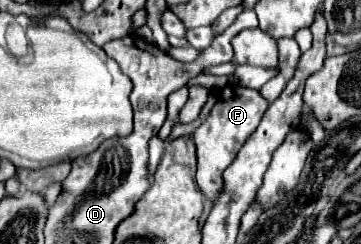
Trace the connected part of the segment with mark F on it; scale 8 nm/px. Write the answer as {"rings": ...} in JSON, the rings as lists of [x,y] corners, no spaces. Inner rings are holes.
{"rings":[[[226,86],[220,90],[218,102],[208,114],[208,118],[202,122],[202,126],[194,134],[196,142],[196,158],[198,158],[198,170],[196,170],[196,182],[202,190],[202,194],[216,202],[218,196],[224,190],[224,170],[234,162],[238,150],[244,146],[244,142],[252,136],[252,132],[258,128],[258,122],[262,120],[262,114],[268,110],[268,102],[258,94],[258,90],[250,90],[244,86]]]}

